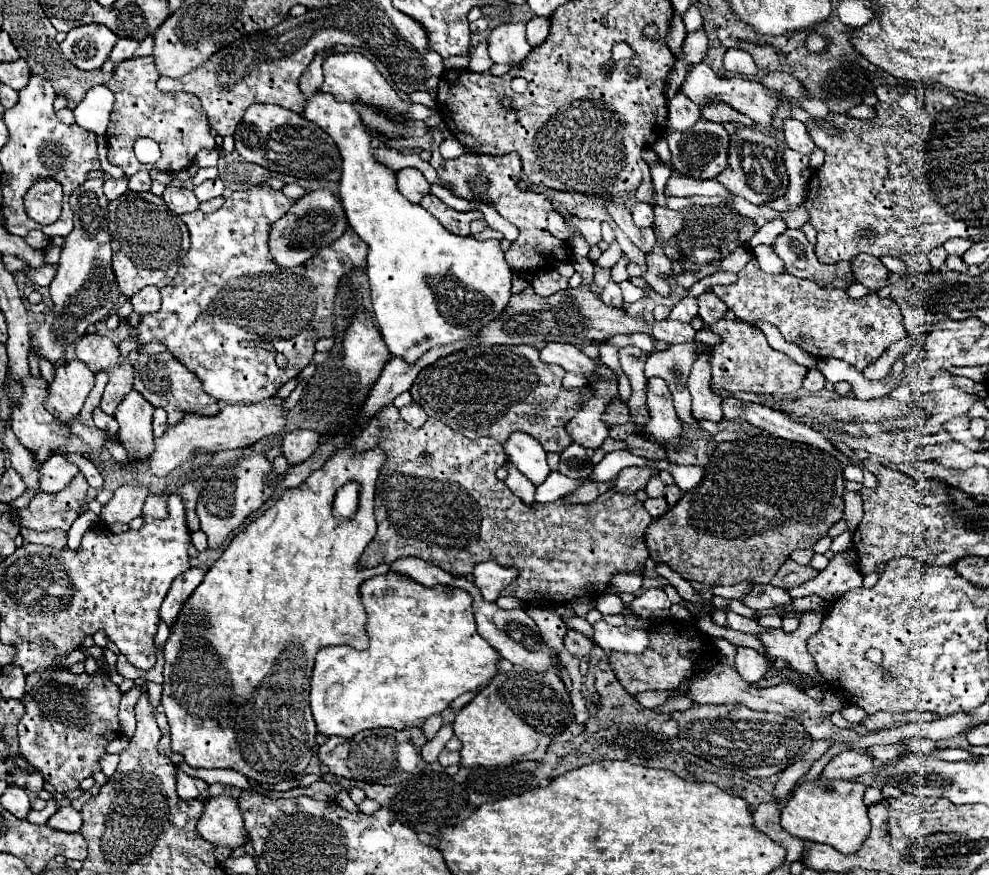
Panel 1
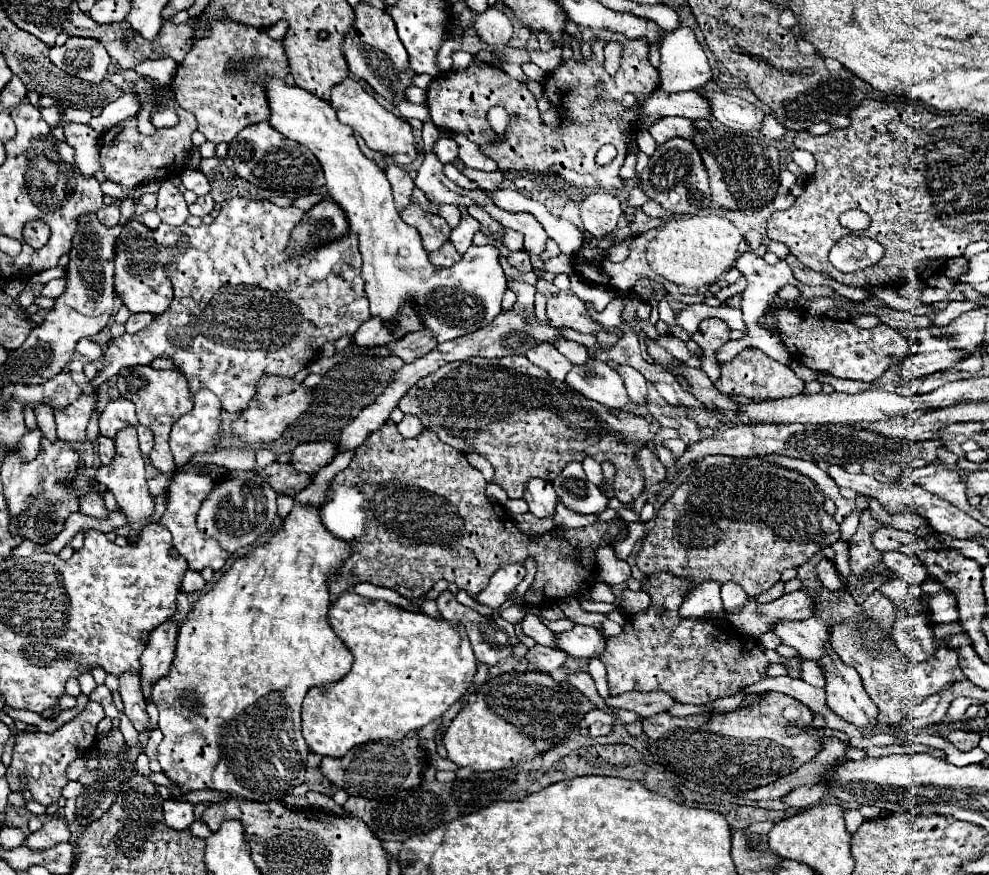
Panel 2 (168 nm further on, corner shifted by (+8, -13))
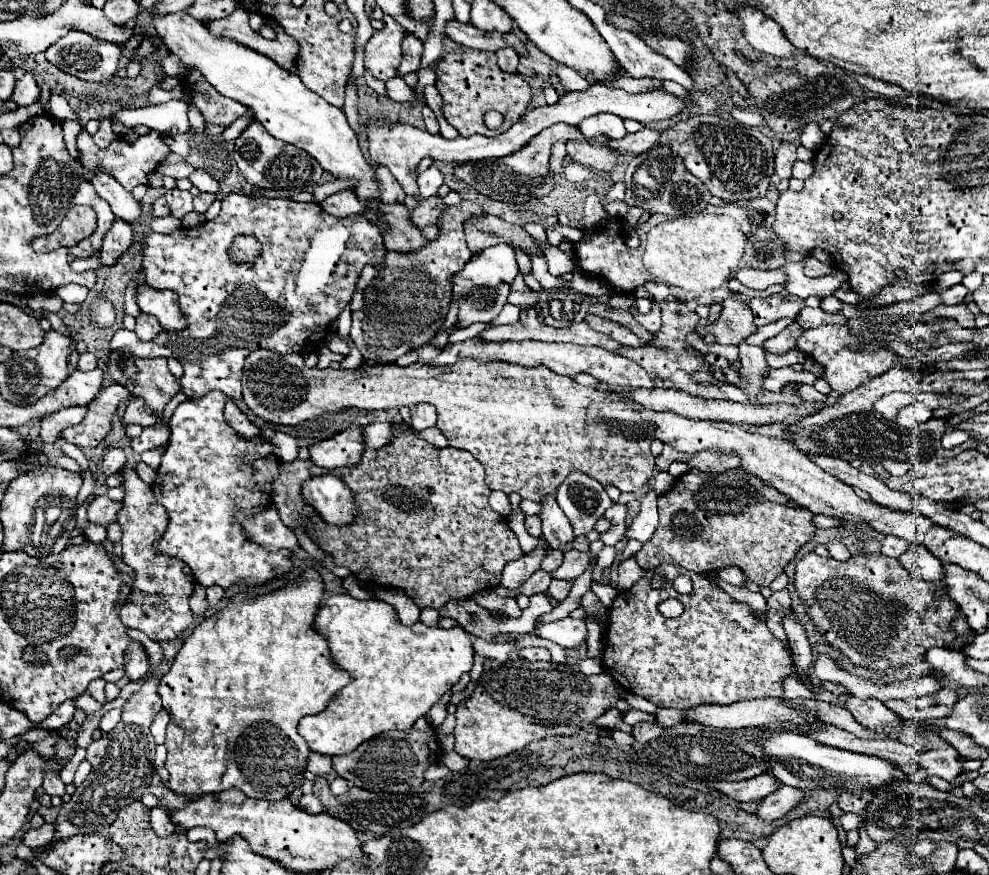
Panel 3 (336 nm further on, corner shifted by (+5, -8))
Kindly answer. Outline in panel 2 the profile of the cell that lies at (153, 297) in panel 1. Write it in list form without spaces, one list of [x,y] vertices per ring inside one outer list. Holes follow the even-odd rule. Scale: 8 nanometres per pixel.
[[[135,313],[135,315],[131,315],[127,319],[125,329],[127,329],[127,333],[137,333],[137,331],[145,329],[151,321],[153,321],[153,315],[151,313]]]

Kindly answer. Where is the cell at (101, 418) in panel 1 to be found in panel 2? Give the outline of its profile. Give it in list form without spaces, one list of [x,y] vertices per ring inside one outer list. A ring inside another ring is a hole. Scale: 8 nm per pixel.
[[[99,435],[97,443],[99,443],[99,457],[101,457],[101,463],[111,463],[113,453],[115,453],[113,439],[109,439],[109,437],[105,437],[105,435]]]

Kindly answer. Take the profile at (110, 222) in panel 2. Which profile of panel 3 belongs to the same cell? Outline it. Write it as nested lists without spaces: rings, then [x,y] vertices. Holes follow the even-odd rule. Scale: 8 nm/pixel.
[[[116,220],[104,236],[104,244],[102,244],[102,250],[100,250],[102,264],[104,266],[114,266],[118,262],[118,258],[122,254],[126,254],[126,250],[130,248],[132,242],[134,242],[132,226],[122,222],[122,220]]]

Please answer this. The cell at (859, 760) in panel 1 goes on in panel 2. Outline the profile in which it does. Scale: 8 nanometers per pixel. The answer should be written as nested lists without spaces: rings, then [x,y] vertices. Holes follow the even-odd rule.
[[[815,783],[815,785],[803,785],[803,787],[797,787],[793,789],[789,795],[783,797],[783,803],[791,805],[791,807],[799,807],[799,809],[805,809],[805,807],[811,807],[811,805],[817,805],[823,795],[827,795],[829,789],[825,783]]]

